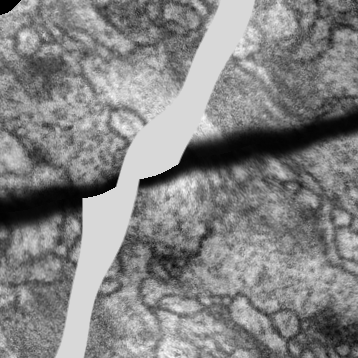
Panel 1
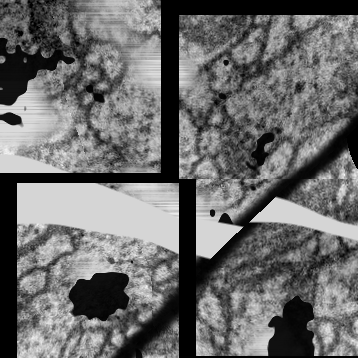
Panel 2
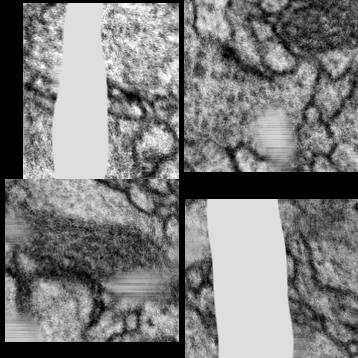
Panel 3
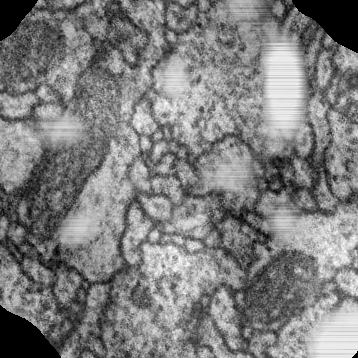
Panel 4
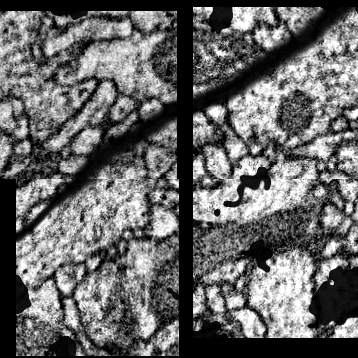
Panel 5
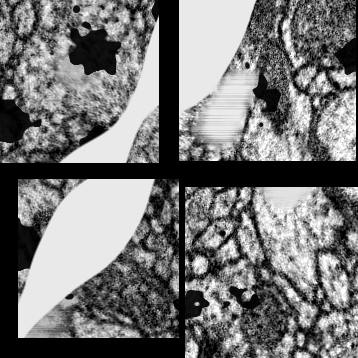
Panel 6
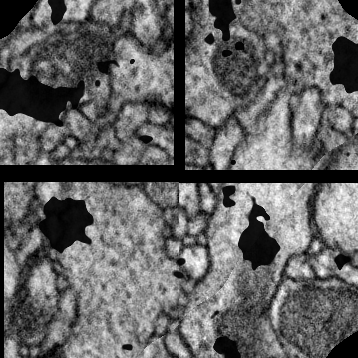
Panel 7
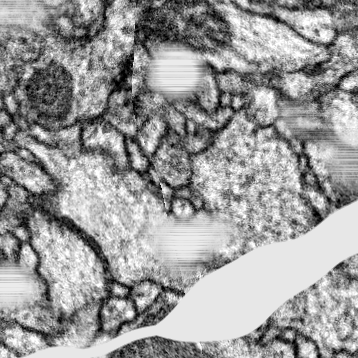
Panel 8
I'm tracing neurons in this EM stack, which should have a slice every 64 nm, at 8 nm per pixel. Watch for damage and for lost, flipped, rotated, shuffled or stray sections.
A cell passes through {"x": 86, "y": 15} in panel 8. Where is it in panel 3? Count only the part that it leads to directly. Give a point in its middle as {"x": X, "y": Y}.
{"x": 278, "y": 59}

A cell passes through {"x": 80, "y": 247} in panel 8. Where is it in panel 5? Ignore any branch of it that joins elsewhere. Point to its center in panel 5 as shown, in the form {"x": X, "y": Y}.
{"x": 282, "y": 288}

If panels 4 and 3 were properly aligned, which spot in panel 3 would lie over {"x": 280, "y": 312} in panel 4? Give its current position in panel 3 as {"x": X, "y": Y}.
{"x": 315, "y": 8}

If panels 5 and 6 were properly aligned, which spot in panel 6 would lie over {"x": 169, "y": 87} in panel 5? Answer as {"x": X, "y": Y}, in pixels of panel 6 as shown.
{"x": 132, "y": 259}

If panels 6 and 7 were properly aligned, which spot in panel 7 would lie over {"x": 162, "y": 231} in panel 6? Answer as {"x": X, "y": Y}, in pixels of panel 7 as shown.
{"x": 103, "y": 119}

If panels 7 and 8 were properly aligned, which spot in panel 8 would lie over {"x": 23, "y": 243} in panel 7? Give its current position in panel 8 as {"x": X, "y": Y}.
{"x": 316, "y": 119}

